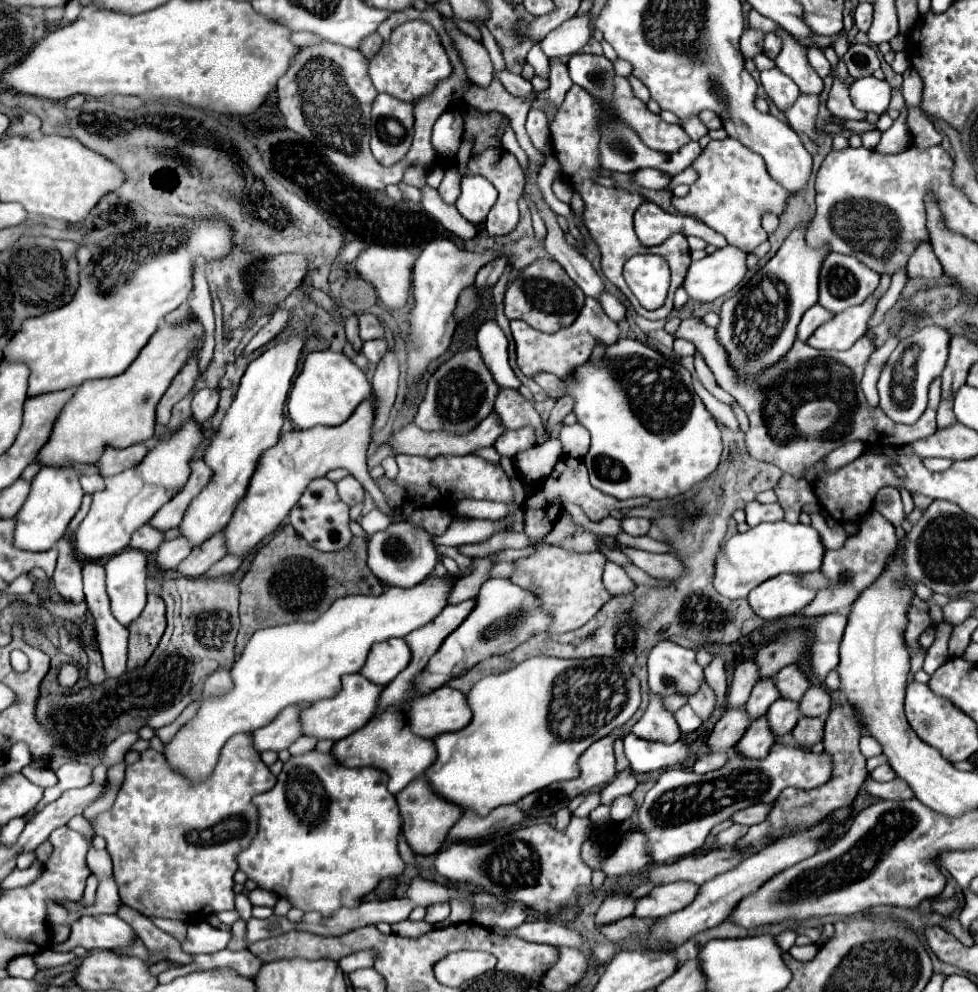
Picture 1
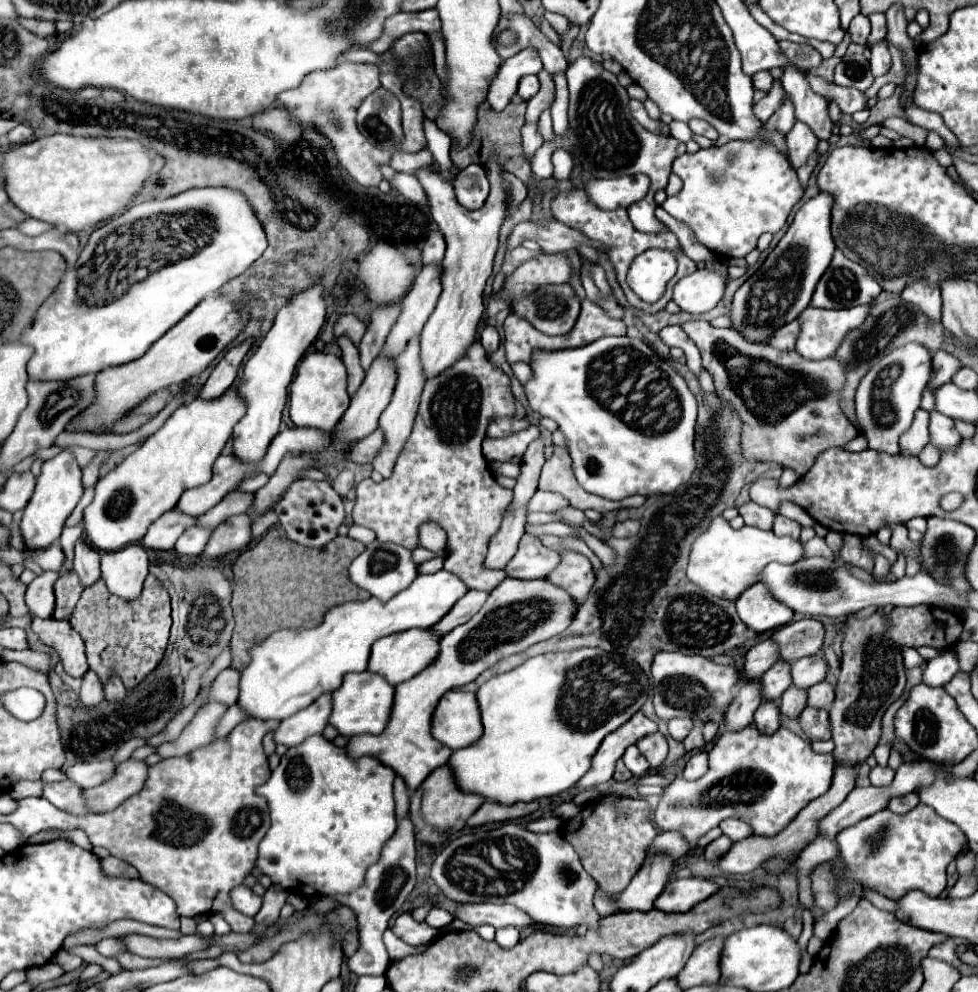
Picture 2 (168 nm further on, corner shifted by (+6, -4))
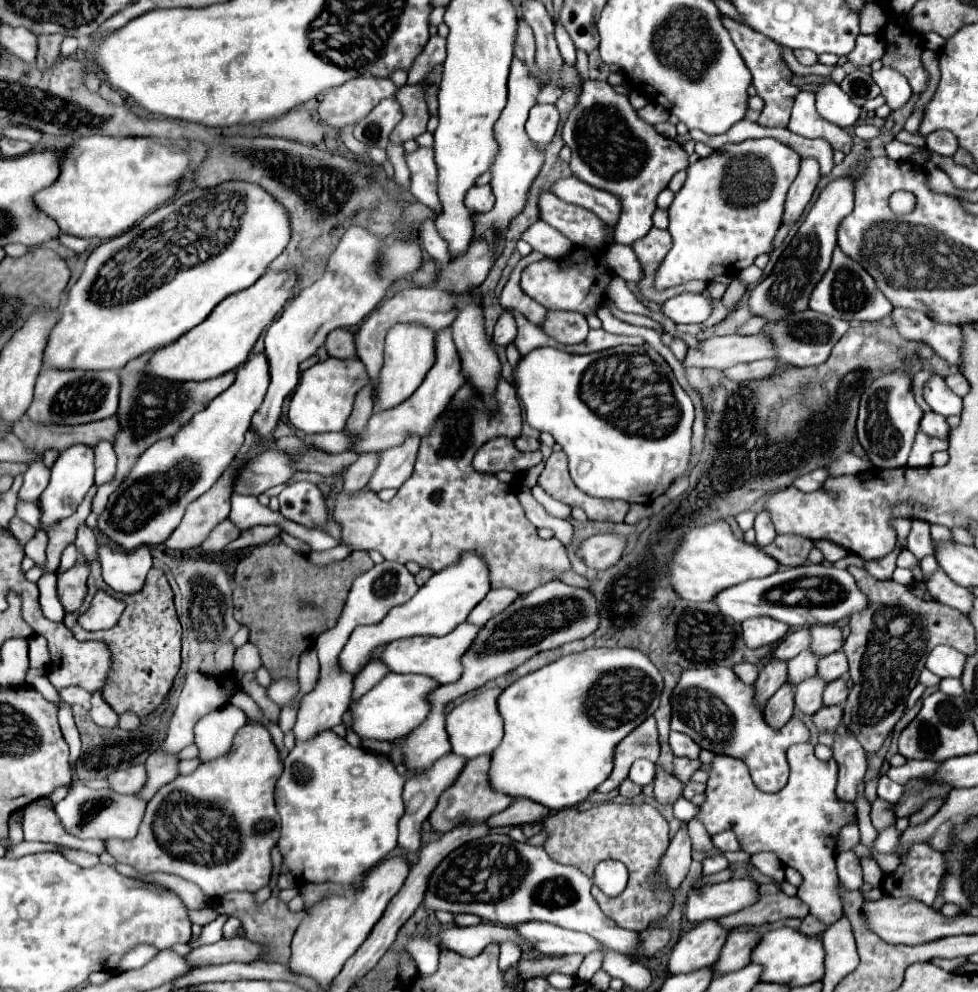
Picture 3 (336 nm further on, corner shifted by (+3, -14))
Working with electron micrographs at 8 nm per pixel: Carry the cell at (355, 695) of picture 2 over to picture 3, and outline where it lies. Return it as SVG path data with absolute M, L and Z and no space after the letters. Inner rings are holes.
M386 674L370 692L366 692L362 698L350 702L350 728L356 732L362 740L400 740L408 736L420 722L426 718L430 706L426 702L426 694L430 690L438 688L438 682L432 682L430 678L416 676L416 674Z

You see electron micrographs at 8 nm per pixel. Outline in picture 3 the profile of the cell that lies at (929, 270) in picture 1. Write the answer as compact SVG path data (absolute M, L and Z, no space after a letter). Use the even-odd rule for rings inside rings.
M894 308L892 320L902 338L926 342L936 350L936 354L940 354L940 358L958 366L960 346L962 346L960 326L932 322L928 314L918 310L906 310L906 308Z

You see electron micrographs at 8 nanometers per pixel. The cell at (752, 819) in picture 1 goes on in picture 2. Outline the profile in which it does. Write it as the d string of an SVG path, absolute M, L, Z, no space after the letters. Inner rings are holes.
M735 818L723 820L723 822L719 824L719 828L721 828L721 832L723 832L727 838L731 838L731 840L743 840L745 836L751 834L749 824L745 824L745 822L741 822L741 820L735 820Z

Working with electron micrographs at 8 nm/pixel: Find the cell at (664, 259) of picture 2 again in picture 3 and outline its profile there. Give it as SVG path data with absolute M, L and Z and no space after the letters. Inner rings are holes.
M760 138L760 140L744 140L740 144L726 144L724 148L716 150L708 158L700 158L696 164L686 168L686 182L682 190L676 194L672 206L668 208L670 216L670 234L674 240L672 250L658 266L654 276L654 288L666 290L688 280L710 280L714 276L726 274L736 276L740 270L754 264L756 256L774 250L774 236L782 224L784 216L784 202L790 184L794 182L800 166L800 156L794 148L786 146L774 138ZM746 156L752 156L760 164L746 164Z

